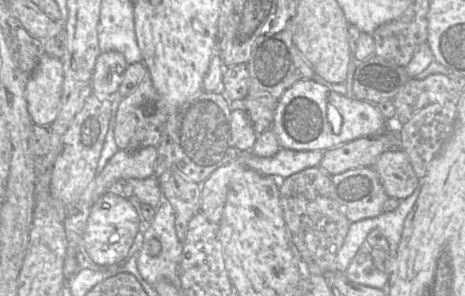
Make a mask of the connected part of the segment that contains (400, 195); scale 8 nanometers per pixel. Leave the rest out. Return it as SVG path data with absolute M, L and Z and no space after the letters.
M401 148L381 154L373 167L388 198L404 200L420 187L409 157Z

